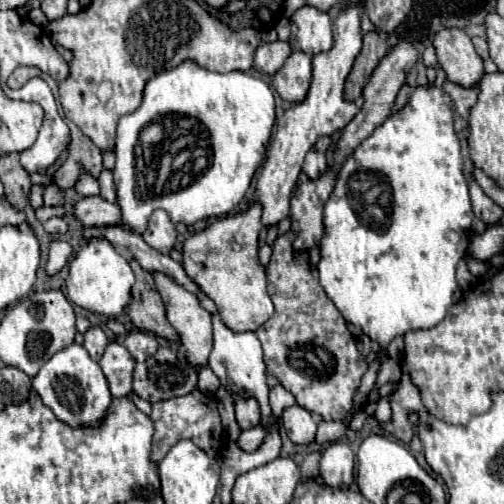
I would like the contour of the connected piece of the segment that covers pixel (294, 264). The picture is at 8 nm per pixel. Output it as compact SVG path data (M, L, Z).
M287 231L273 243L273 255L267 265L267 291L271 293L275 315L255 333L263 345L267 375L275 375L295 395L297 405L321 415L325 421L343 421L369 365L359 353L347 321L319 285L317 267L309 265L309 253L293 249L295 239L297 233Z

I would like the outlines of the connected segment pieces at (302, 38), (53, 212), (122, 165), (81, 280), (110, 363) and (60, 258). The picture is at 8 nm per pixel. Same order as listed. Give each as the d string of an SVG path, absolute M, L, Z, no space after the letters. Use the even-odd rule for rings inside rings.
M301 7L291 15L291 39L293 49L305 51L309 55L331 49L331 19L327 13L315 7Z
M41 207L35 211L39 221L47 221L51 217L65 217L65 209L63 207Z
M183 61L181 65L177 65L169 71L163 71L159 75L155 75L153 79L149 79L145 85L143 101L141 101L139 109L121 117L117 123L117 143L115 143L117 165L113 169L113 177L115 177L115 185L117 185L117 201L119 201L119 207L123 209L123 225L135 229L137 233L143 233L145 221L155 209L165 209L173 223L185 223L185 225L193 225L199 219L223 217L223 215L231 213L245 197L257 167L265 159L265 151L267 151L267 145L271 139L273 125L275 125L273 91L263 79L253 77L251 73L243 73L243 71L215 73L215 71L209 71L205 67L199 67L195 61ZM159 119L163 119L163 123L165 123L165 135L169 141L187 139L185 137L187 131L183 129L183 125L179 127L179 123L183 123L183 121L203 123L203 127L209 131L209 139L203 145L195 143L195 153L193 153L195 157L193 159L207 157L209 165L201 173L195 173L195 169L187 169L189 175L183 171L171 169L171 171L167 171L167 179L161 179L161 177L155 179L155 185L151 185L151 189L141 193L141 191L137 191L137 177L135 177L135 145L139 143L141 129L149 127L151 123L159 121Z
M91 237L71 259L65 283L67 283L67 295L73 303L93 313L113 317L121 315L121 311L127 307L135 275L131 271L129 261L115 249L111 241L107 241L105 237Z
M113 341L107 345L101 361L99 361L113 397L127 397L133 391L133 359L127 349Z
M51 241L51 249L49 249L49 259L47 259L47 273L53 275L57 273L67 259L71 259L73 255L73 247L67 241Z

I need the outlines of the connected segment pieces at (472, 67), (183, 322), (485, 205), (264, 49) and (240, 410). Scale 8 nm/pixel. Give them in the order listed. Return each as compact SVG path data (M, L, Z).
M443 27L433 37L439 67L457 85L477 85L483 77L483 61L475 53L469 35L459 27Z
M155 271L155 285L163 297L165 309L167 309L167 319L171 321L171 325L177 329L179 337L181 337L181 353L187 357L187 361L195 367L205 367L209 353L211 353L211 345L213 345L213 323L211 323L211 313L205 311L197 299L195 293L187 291L183 285L175 283L169 275Z
M467 175L467 183L469 183L471 205L473 205L473 213L475 213L475 217L479 217L485 225L497 223L499 217L503 215L503 209L501 209L497 203L493 203L493 201L481 191L481 187L475 183L473 177Z
M273 41L273 43L261 43L255 51L255 59L253 59L253 69L257 69L259 73L269 73L273 75L275 71L279 71L285 63L285 59L291 55L291 47L289 43L283 41Z
M255 397L237 399L235 401L235 415L237 415L237 423L241 429L251 429L251 427L259 425L259 421L261 421L259 401L255 401Z

